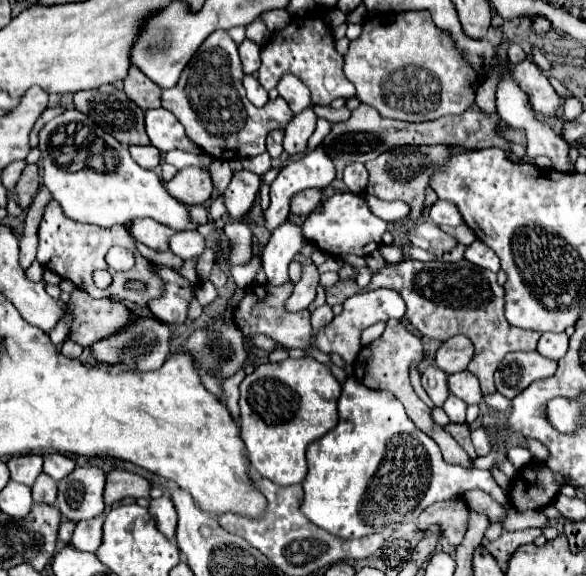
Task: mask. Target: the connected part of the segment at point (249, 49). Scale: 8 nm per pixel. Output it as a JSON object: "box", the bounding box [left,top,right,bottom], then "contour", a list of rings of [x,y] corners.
{"box":[238,39,260,75],"contour":[[[244,39],[244,43],[238,49],[240,49],[240,59],[242,59],[242,65],[244,65],[244,73],[248,73],[248,75],[256,73],[258,67],[260,67],[260,47],[254,41]]]}

